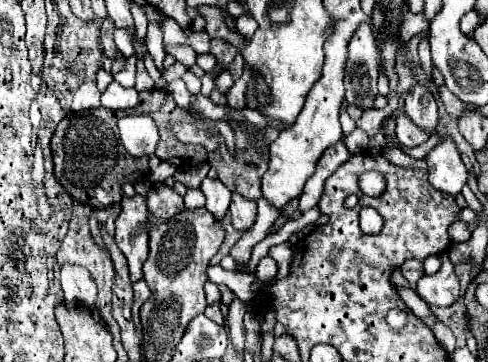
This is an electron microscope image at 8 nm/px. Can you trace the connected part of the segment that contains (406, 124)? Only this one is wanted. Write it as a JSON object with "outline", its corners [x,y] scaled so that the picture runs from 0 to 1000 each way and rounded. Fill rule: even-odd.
{"outline":[[[824,304],[824,309],[811,309],[807,326],[811,326],[811,343],[816,343],[811,370],[816,370],[816,387],[820,387],[824,403],[844,409],[844,403],[857,403],[857,398],[865,398],[865,392],[873,392],[873,387],[881,381],[881,370],[877,370],[873,359],[865,359],[861,348],[852,348],[852,343],[832,320],[828,304]]]}

